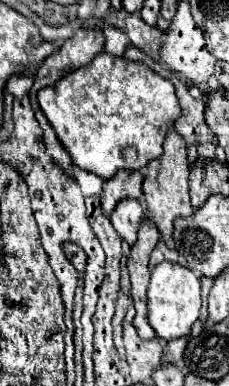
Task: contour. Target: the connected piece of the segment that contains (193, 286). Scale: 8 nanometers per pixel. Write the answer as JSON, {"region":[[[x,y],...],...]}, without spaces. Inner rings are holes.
{"region":[[[170,261],[156,265],[150,273],[146,295],[148,295],[148,323],[156,331],[156,335],[164,341],[186,337],[190,333],[192,323],[200,317],[200,279],[188,267]]]}

